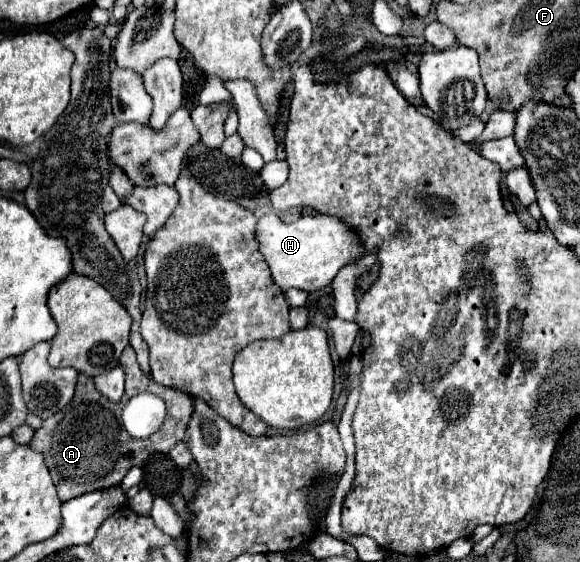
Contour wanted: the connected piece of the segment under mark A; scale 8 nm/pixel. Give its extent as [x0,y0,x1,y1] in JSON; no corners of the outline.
[28,347,192,501]

